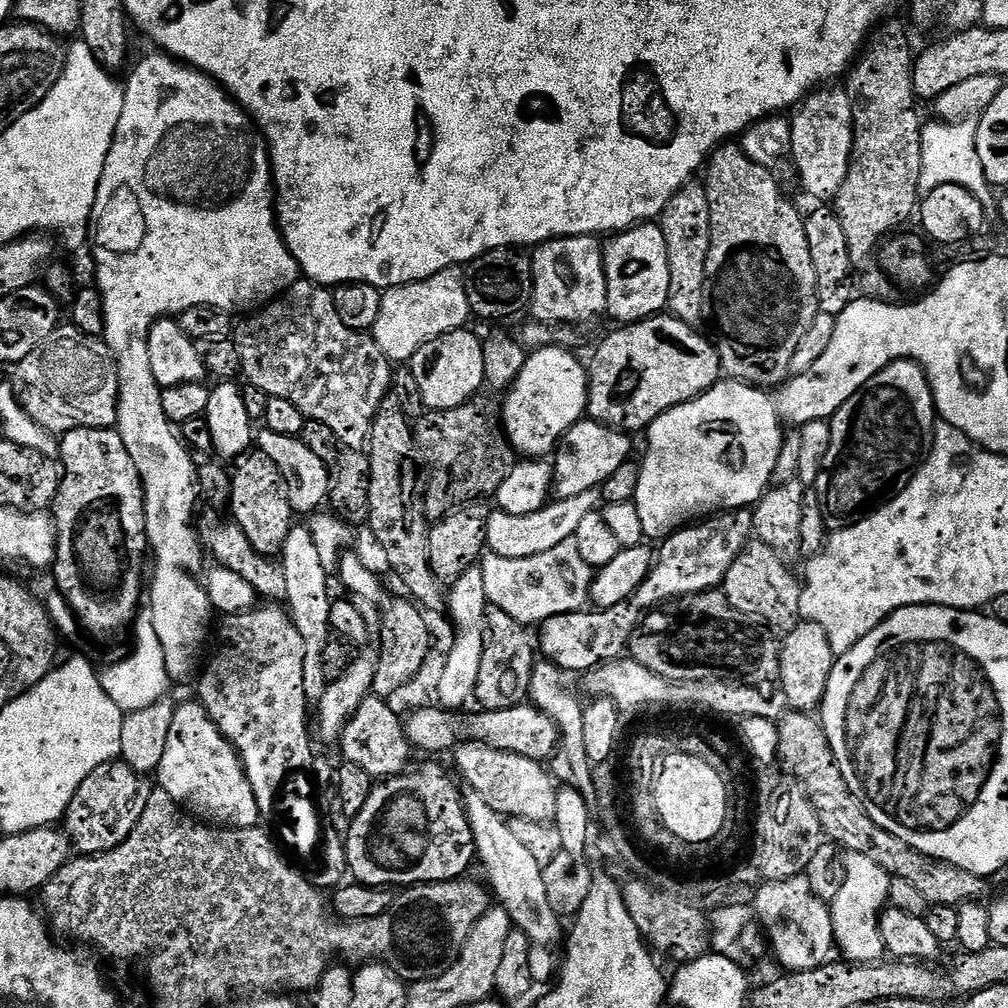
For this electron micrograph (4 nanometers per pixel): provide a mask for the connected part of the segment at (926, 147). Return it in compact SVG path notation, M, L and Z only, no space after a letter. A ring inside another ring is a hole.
M967 118L955 123L935 123L925 123L920 133L922 138L921 193L927 194L938 190L938 186L957 184L973 192L985 210L995 209L998 200L995 195L992 197L994 188L993 185L989 184L986 174L982 170L982 162L978 158L978 150L976 149L977 121Z

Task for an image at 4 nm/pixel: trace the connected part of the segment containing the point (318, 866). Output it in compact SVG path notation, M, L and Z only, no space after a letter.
M293 774L281 778L279 784L276 784L275 792L272 792L267 811L272 815L271 831L285 859L313 878L324 868L326 826L324 816L320 813L320 796L308 785L306 777L304 774Z

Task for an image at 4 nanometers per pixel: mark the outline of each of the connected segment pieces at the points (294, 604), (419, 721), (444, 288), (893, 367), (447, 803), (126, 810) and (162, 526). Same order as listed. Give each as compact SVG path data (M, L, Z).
M294 526L290 534L286 534L284 549L280 551L279 561L286 574L287 611L292 617L294 626L298 626L298 634L302 634L306 646L306 657L303 662L303 690L310 704L316 704L324 695L329 684L324 666L324 655L328 652L328 636L333 635L330 626L330 610L334 599L328 593L328 576L330 569L322 562L318 554L318 546L314 544L314 534L307 526Z
M525 702L493 712L477 711L477 716L460 716L455 711L445 711L442 707L418 708L407 717L408 743L413 749L424 752L444 752L459 742L475 742L496 748L500 752L522 754L541 762L547 761L560 742L559 726L540 708Z
M457 266L413 284L383 289L382 310L378 310L378 322L374 322L370 335L388 360L411 361L412 355L426 346L426 342L442 334L450 334L469 323L467 320L472 316L472 307L468 301L464 273L465 269Z
M913 360L886 365L831 416L830 450L814 484L829 533L865 520L915 478L930 454L937 423L928 375Z
M424 764L420 768L420 772L409 770L402 772L398 776L390 776L381 779L379 783L373 787L370 798L366 798L366 806L362 806L362 810L357 816L351 817L352 824L346 831L346 847L348 858L348 869L351 879L357 884L368 884L372 888L386 888L389 886L411 886L413 884L433 884L434 882L446 882L447 880L458 880L465 875L464 872L471 866L472 860L477 859L476 843L474 842L474 834L470 830L470 822L468 821L468 811L464 809L464 792L462 788L452 781L452 776L440 764Z
M120 758L98 766L98 770L90 770L86 782L78 786L70 806L64 811L62 828L68 833L73 849L80 856L97 856L126 842L138 818L142 818L146 802L150 802L153 787L147 775L136 772Z
M159 50L153 51L153 56L144 56L136 64L136 69L128 76L128 84L123 85L124 101L122 114L118 118L116 136L112 140L110 150L106 154L106 166L102 170L102 178L98 186L98 194L94 202L94 210L90 221L90 248L92 256L96 259L95 287L99 288L104 299L104 335L108 341L108 348L114 354L118 366L118 382L120 383L120 401L118 402L118 418L116 428L120 433L122 442L134 458L134 466L140 471L140 480L144 484L144 517L146 518L146 532L148 533L148 546L154 553L156 551L156 577L150 580L150 596L152 592L152 605L150 611L154 618L154 631L158 633L158 642L162 642L162 650L166 658L166 674L173 685L184 684L187 680L195 681L202 668L202 657L205 655L204 643L209 643L208 623L214 617L214 609L208 597L205 585L195 580L184 568L196 568L202 557L202 545L197 529L194 527L194 517L197 515L198 506L197 465L192 465L193 453L186 447L183 439L177 434L174 426L169 423L166 413L162 410L161 386L154 378L154 370L150 370L150 350L148 349L148 335L158 320L171 317L190 310L194 306L214 306L224 308L227 312L239 314L243 308L256 310L268 304L271 300L281 296L290 286L294 286L301 279L300 263L292 256L292 251L284 243L284 235L280 232L280 225L276 214L276 193L274 191L274 177L272 175L272 153L268 150L268 141L263 132L256 126L256 121L244 111L241 104L237 104L217 80L212 79L206 72L200 72L169 56Z

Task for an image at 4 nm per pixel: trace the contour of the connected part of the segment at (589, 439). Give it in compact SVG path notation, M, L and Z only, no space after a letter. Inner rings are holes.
M579 420L560 441L554 452L554 492L559 499L574 498L591 488L600 488L633 455L633 437L629 433L599 424L596 420Z

